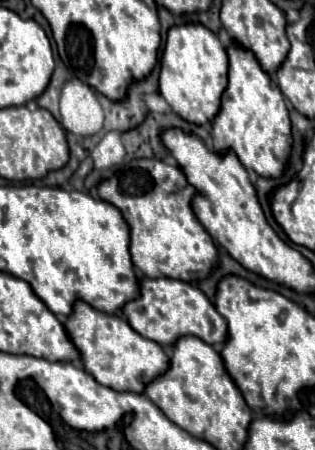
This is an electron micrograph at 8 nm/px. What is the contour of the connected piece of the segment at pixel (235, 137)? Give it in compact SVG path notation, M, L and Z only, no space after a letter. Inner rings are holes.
M231 45L229 53L229 87L223 93L219 115L211 123L213 147L219 155L233 151L239 161L261 177L281 177L287 169L291 155L291 121L285 97L277 83L257 63L255 55L241 47Z

